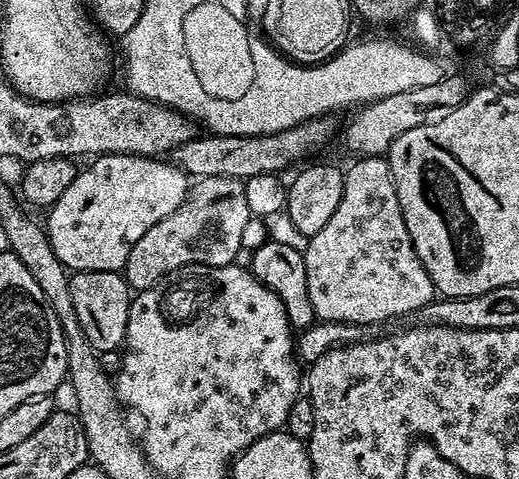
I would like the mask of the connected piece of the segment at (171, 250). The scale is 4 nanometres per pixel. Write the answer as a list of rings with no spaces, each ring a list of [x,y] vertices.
[[[201,177],[189,188],[186,199],[166,219],[158,219],[126,259],[122,276],[133,290],[149,289],[155,281],[187,265],[231,265],[242,253],[242,230],[251,219],[246,187],[238,177]]]

